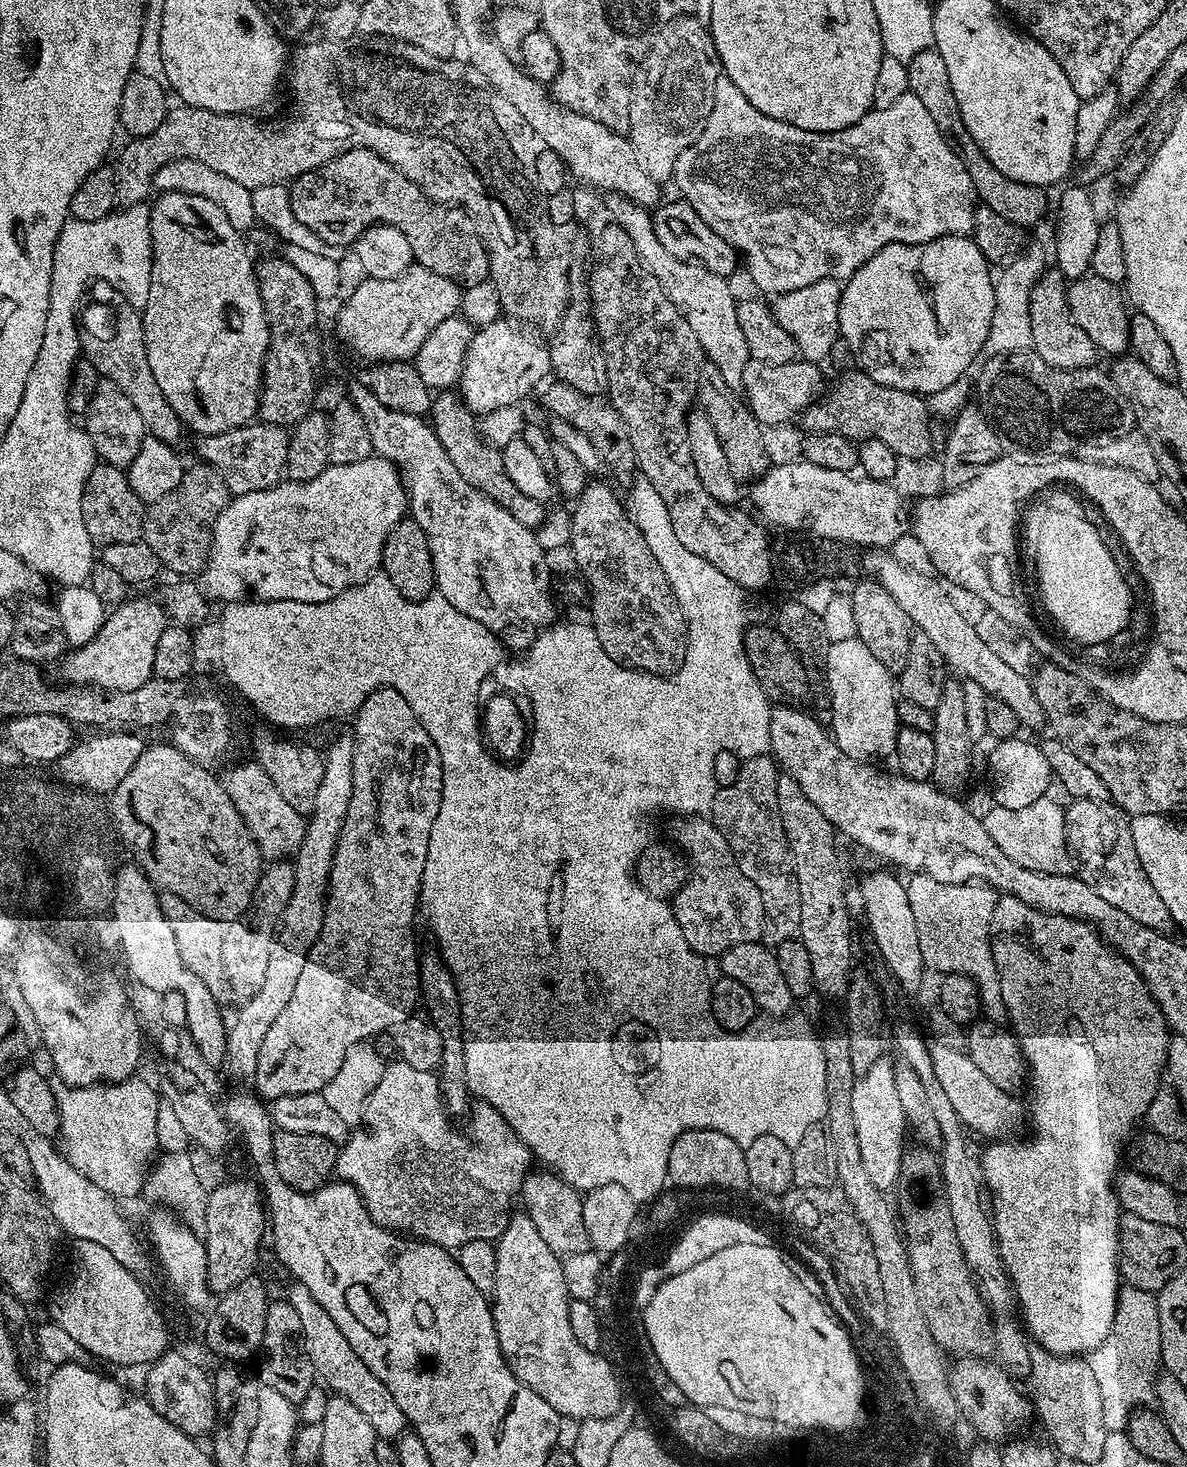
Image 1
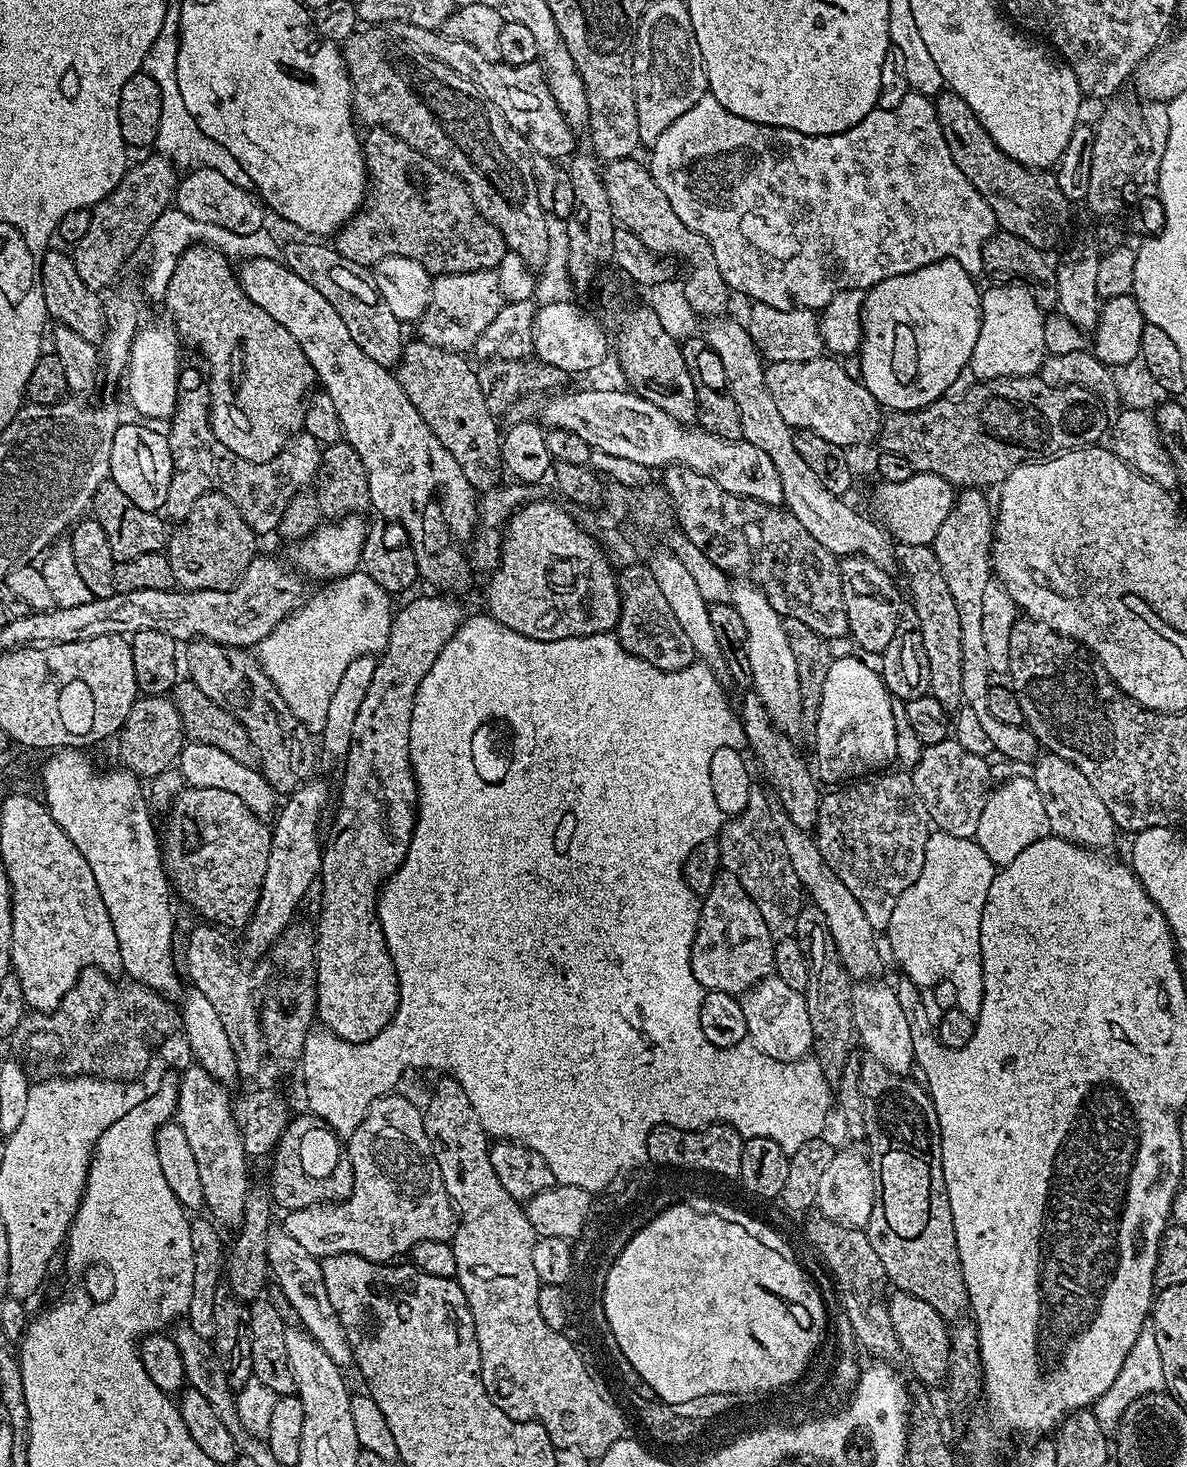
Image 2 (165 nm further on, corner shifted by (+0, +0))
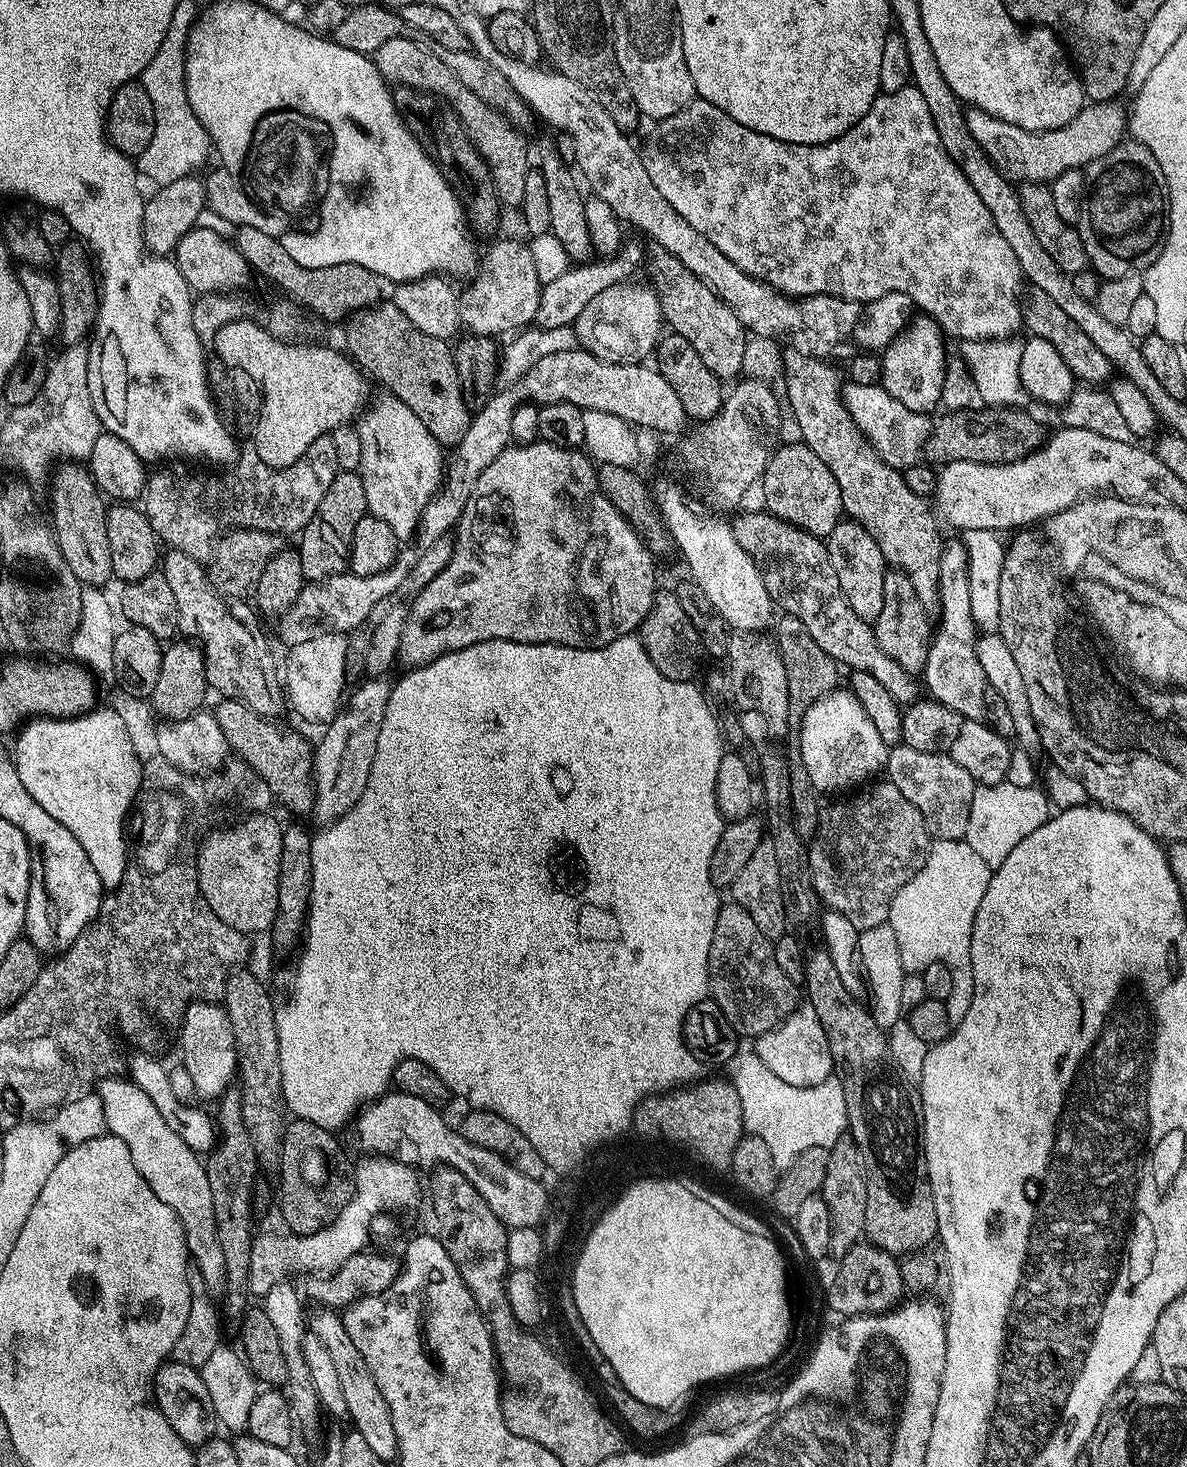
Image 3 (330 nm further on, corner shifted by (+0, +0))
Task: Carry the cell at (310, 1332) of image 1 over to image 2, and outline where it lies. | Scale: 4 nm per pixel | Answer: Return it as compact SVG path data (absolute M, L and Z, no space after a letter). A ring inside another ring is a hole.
M193 1066L179 1073L174 1120L182 1126L186 1142L190 1142L190 1150L198 1161L207 1215L217 1225L236 1230L244 1221L244 1199L250 1187L250 1158L244 1153L240 1128L236 1125L234 1100L224 1088L227 1087L202 1067Z

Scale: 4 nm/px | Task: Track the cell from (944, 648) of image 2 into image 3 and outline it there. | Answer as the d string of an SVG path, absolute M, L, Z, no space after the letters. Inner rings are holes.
M795 350L785 351L782 357L782 386L788 395L787 411L789 408L791 419L798 422L801 441L810 446L810 450L826 462L830 474L834 474L834 482L838 482L842 494L844 512L857 520L874 542L878 542L878 550L882 550L885 561L910 578L922 606L926 610L935 609L940 602L942 539L929 501L914 494L906 486L903 471L882 462L862 430L858 430L844 405L842 372L836 369L839 367L835 363L816 356L803 356Z

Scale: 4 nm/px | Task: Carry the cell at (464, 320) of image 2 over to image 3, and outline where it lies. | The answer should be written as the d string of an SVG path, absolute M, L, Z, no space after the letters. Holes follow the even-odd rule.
M500 240L490 245L488 253L479 257L476 275L465 284L458 296L460 323L471 335L500 338L503 332L523 329L535 321L542 285L527 243Z

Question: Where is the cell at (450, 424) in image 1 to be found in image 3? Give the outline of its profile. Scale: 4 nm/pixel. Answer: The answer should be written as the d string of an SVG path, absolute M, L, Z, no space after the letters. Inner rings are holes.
M377 302L370 308L360 308L347 317L347 355L369 377L377 376L391 395L406 402L406 406L410 406L410 410L422 418L422 426L434 434L441 446L455 446L468 429L470 408L468 412L468 404L464 401L465 389L458 378L449 341L422 334L422 330L408 323L406 314L398 310L395 302L384 303Z

